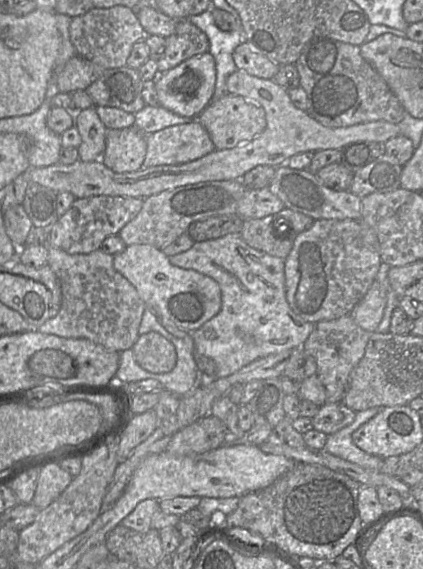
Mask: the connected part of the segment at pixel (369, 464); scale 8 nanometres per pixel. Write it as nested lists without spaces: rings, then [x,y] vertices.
[[[369,408],[356,412],[356,417],[351,424],[327,435],[323,450],[365,469],[380,470],[380,460],[386,457],[374,456],[358,448],[352,441],[352,434],[379,413],[381,409]]]

